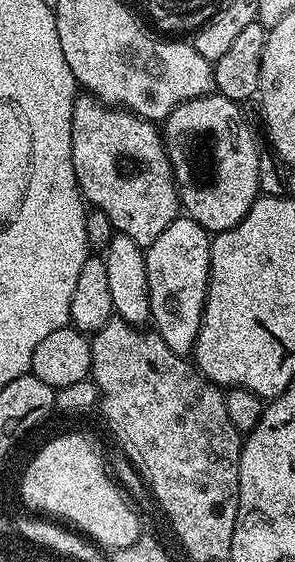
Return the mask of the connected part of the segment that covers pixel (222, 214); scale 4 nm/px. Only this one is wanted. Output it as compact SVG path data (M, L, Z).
M214 91L208 97L191 99L175 107L163 122L165 151L173 168L173 178L177 180L177 197L181 200L182 210L213 235L238 225L259 196L258 138L253 137L245 120L246 114L238 102Z

